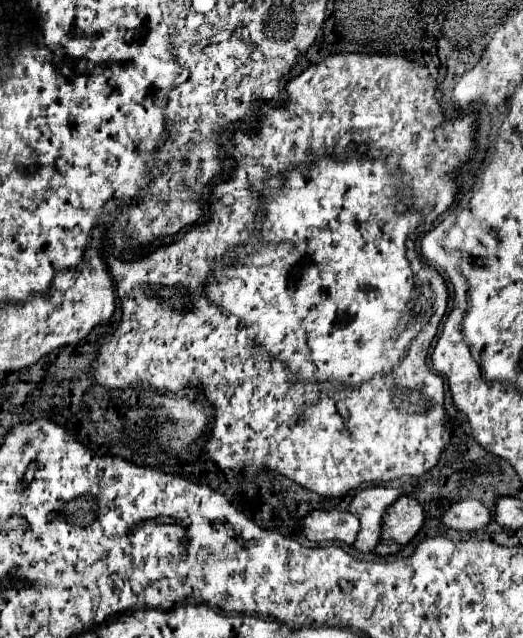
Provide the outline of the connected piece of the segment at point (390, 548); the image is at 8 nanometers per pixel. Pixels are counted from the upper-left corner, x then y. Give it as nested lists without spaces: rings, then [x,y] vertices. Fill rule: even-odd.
[[[401,497],[389,507],[385,515],[385,527],[381,533],[381,543],[375,547],[379,555],[399,553],[425,525],[425,511],[421,503],[413,497]]]

